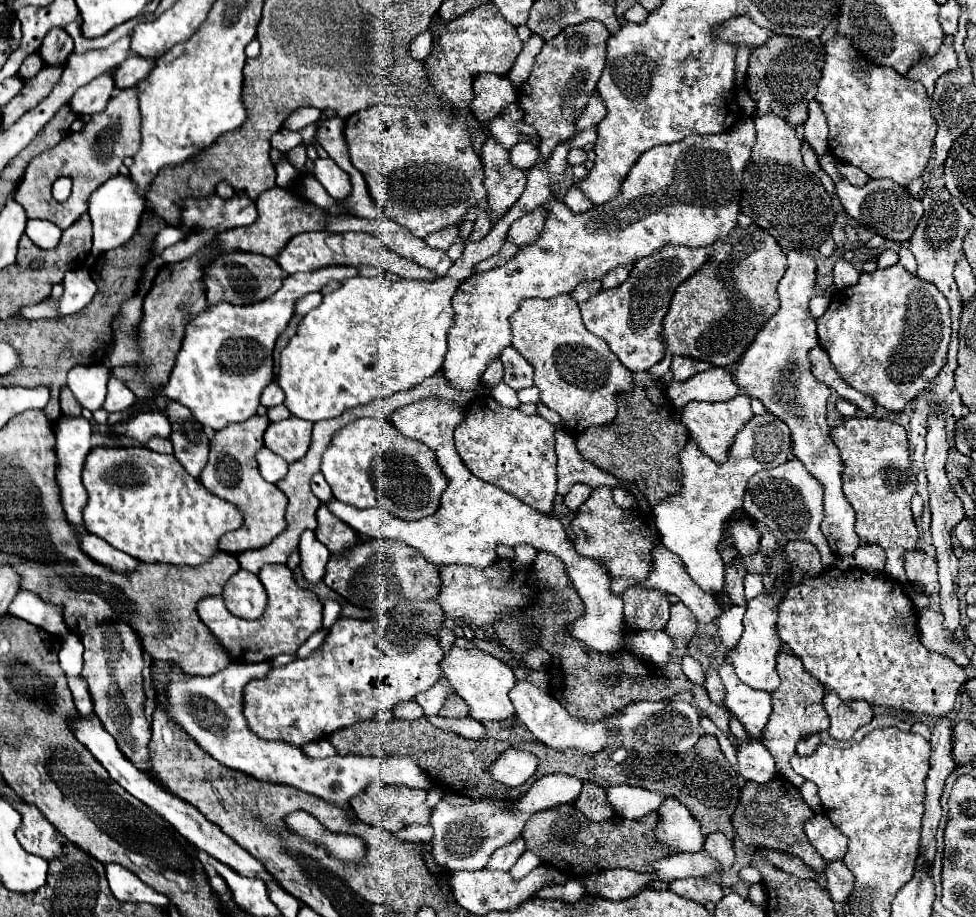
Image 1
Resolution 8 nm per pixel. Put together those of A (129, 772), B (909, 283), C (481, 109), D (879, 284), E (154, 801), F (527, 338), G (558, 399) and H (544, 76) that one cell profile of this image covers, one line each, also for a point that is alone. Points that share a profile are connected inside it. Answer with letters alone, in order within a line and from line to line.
A E
B D
C
F G
H

